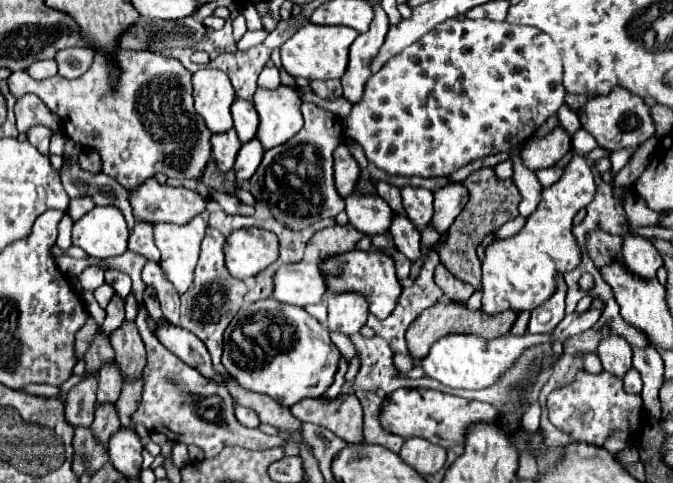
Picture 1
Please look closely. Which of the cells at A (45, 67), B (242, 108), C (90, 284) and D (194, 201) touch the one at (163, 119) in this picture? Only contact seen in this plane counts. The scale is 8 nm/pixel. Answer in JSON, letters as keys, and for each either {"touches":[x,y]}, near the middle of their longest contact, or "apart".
{"A":{"touches":[39,79]},"B":"apart","C":"apart","D":{"touches":[142,182]}}

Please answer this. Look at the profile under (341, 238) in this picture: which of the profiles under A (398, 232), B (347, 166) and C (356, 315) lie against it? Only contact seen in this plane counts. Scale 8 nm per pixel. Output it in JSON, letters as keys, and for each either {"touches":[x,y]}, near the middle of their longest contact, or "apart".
{"A":"apart","B":"apart","C":"apart"}

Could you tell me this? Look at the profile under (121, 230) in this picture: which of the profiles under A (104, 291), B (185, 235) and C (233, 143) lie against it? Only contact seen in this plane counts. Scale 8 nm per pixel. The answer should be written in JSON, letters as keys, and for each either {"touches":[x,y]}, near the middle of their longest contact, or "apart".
{"A":"apart","B":"apart","C":"apart"}

